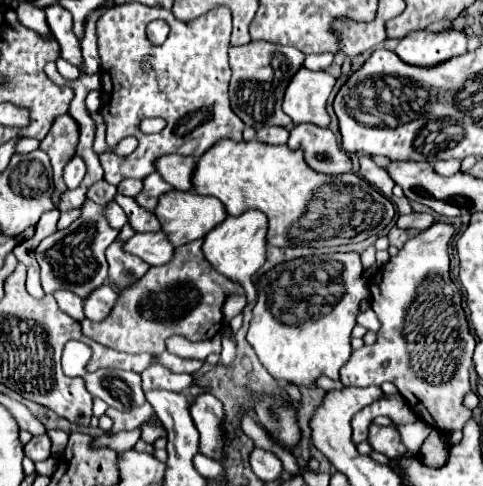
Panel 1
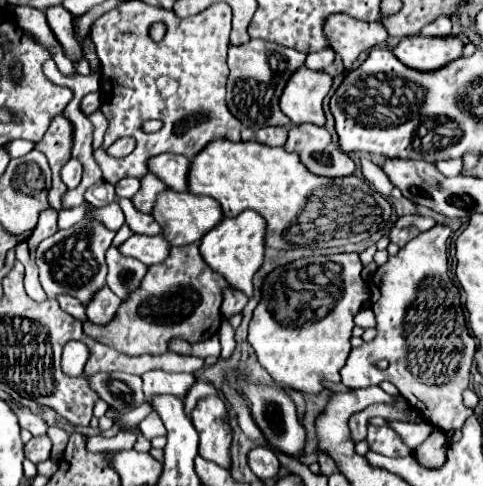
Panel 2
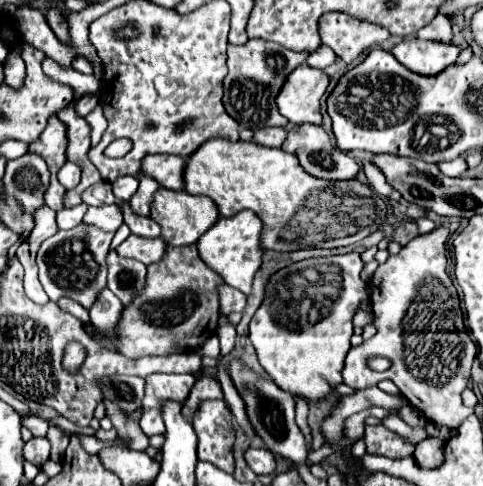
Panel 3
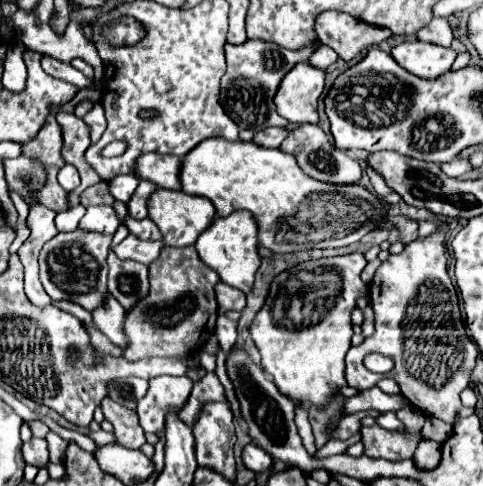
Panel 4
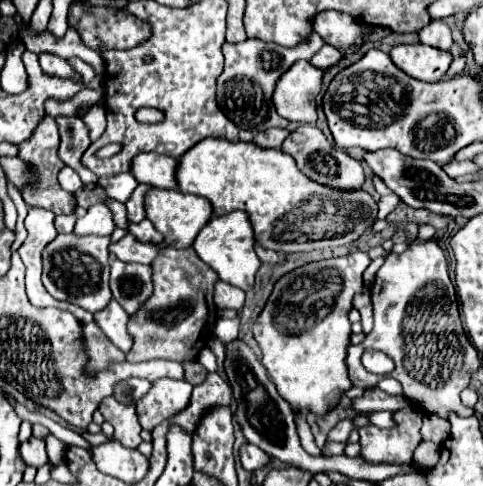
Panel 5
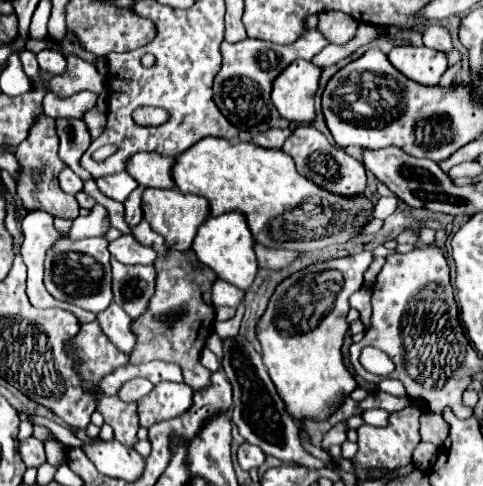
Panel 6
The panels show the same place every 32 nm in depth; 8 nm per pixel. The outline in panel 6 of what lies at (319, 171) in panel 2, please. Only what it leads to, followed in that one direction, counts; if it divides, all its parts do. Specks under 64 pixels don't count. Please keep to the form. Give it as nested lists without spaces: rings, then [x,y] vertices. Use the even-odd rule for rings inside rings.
[[[298,126],[292,136],[284,142],[282,150],[292,156],[296,170],[316,186],[336,192],[338,196],[362,196],[366,192],[366,170],[362,162],[348,156],[340,146],[330,144],[322,132],[318,132],[314,126]]]

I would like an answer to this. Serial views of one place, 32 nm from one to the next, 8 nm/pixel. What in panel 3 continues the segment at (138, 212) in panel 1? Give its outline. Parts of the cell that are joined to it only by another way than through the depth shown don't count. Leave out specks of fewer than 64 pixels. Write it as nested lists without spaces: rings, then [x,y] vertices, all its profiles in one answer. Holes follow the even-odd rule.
[[[122,202],[122,208],[124,208],[124,222],[128,224],[132,234],[144,238],[160,238],[160,226],[150,216],[136,216],[130,210],[128,202]]]

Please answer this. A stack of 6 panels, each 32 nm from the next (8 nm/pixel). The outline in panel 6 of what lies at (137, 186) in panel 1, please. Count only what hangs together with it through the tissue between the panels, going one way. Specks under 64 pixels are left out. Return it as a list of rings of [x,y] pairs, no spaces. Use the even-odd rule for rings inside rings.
[[[118,172],[116,176],[102,176],[96,180],[98,190],[116,202],[124,202],[126,196],[138,186],[128,172]]]

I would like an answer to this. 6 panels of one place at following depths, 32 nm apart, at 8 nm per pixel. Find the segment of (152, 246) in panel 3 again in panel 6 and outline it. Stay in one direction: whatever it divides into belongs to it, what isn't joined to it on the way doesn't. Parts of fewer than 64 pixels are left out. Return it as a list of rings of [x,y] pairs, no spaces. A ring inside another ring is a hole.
[[[120,236],[118,240],[108,244],[110,254],[128,266],[134,264],[154,264],[156,260],[156,252],[148,246],[142,246],[134,236]]]

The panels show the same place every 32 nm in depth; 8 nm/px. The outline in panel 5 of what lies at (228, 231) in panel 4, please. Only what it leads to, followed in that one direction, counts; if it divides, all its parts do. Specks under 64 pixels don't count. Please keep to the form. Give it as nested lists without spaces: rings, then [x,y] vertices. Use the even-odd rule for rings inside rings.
[[[242,210],[218,216],[218,218],[210,218],[208,224],[202,228],[202,232],[196,236],[192,248],[196,250],[198,258],[208,264],[212,270],[216,270],[218,278],[240,288],[240,290],[250,290],[254,286],[254,276],[256,270],[260,268],[260,260],[254,252],[254,232],[248,220],[248,214]]]

